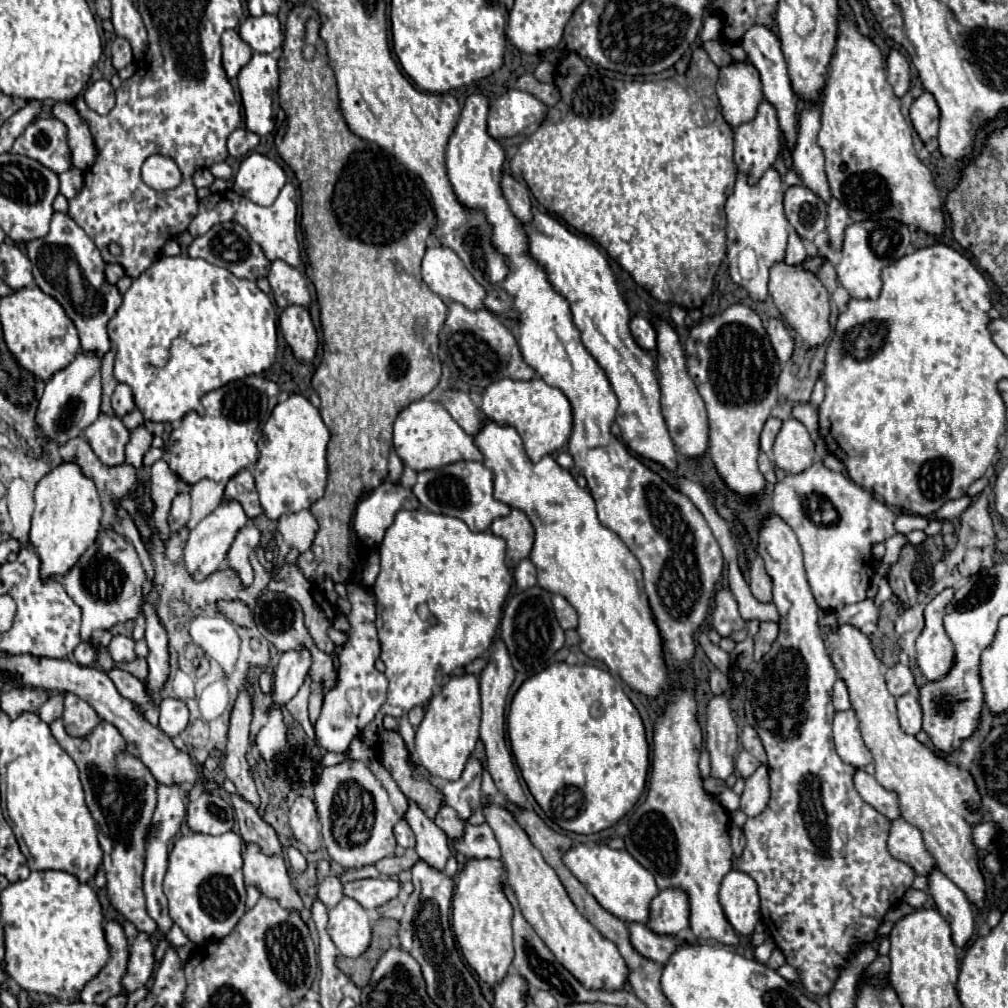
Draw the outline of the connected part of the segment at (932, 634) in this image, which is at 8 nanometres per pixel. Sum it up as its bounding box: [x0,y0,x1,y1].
[915,589,955,681]

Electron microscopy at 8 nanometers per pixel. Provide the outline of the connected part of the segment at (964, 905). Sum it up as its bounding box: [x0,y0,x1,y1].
[929,869,973,947]

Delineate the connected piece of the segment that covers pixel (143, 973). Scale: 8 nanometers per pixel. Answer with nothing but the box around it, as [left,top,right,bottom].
[121,933,155,993]

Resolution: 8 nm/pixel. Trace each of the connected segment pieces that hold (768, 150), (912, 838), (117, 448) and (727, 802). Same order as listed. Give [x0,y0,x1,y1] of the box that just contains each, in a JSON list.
[[733,99,781,183],[889,819,935,875],[85,413,129,467],[719,789,739,811]]

